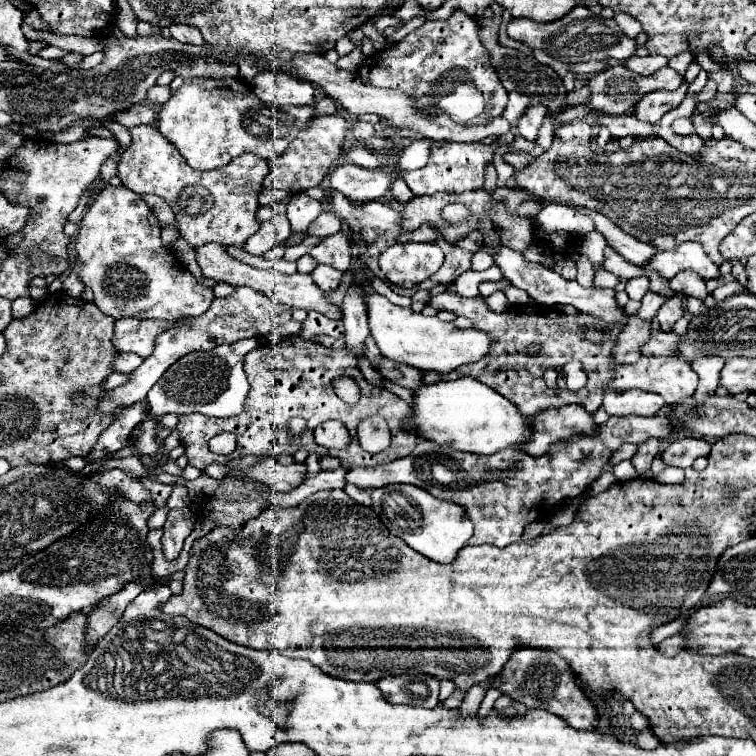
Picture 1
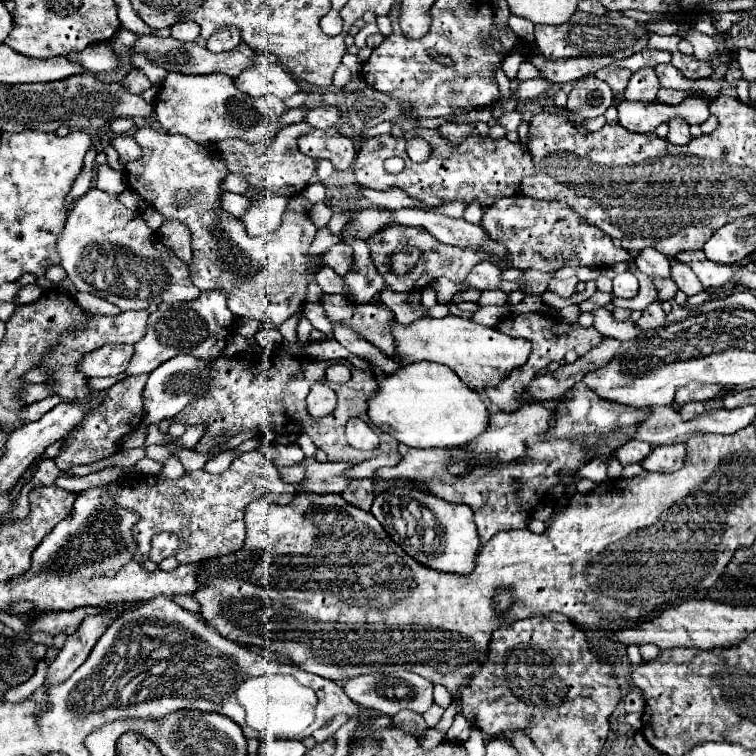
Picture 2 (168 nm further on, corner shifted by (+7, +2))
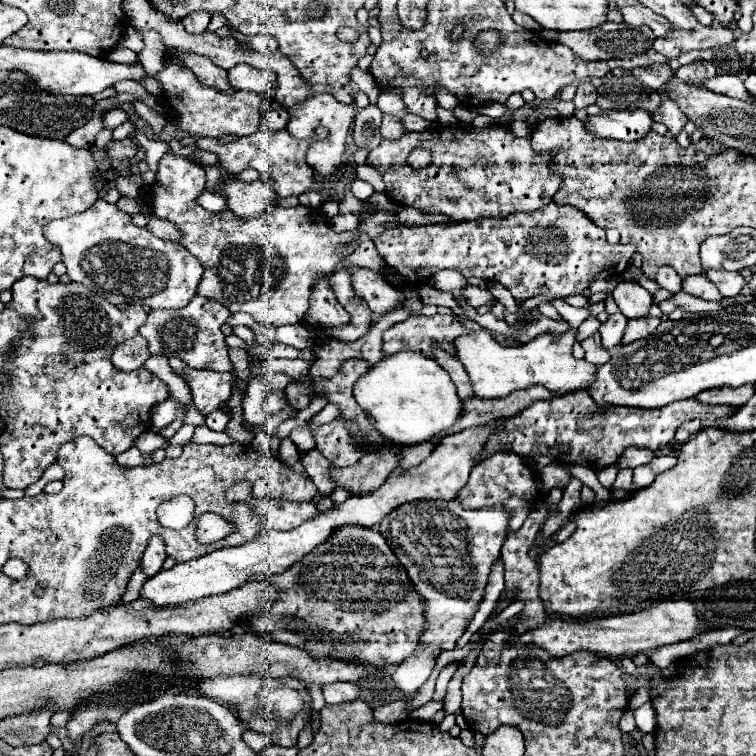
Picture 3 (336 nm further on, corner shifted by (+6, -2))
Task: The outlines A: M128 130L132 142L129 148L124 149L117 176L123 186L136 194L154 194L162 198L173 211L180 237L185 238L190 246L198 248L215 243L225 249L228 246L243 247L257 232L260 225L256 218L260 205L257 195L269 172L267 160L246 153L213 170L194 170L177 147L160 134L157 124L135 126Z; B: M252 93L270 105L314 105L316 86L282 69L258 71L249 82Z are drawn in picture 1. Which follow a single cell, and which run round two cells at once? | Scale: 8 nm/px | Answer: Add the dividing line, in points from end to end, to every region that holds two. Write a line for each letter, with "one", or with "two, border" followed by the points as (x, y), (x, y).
A: one
B: one

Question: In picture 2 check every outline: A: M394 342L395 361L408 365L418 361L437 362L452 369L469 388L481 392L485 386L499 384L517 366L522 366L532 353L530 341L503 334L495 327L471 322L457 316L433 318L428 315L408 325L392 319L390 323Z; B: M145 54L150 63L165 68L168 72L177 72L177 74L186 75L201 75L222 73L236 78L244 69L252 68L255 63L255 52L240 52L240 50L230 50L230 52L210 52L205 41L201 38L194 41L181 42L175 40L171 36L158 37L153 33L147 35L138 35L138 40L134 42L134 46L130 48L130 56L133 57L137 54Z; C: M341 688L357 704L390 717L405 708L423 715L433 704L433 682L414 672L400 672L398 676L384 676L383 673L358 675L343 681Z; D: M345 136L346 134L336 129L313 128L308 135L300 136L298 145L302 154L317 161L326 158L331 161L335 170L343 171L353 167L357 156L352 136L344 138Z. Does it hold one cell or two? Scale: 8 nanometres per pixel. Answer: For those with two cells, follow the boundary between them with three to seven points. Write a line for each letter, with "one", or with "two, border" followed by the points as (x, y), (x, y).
A: one
B: one
C: one
D: one

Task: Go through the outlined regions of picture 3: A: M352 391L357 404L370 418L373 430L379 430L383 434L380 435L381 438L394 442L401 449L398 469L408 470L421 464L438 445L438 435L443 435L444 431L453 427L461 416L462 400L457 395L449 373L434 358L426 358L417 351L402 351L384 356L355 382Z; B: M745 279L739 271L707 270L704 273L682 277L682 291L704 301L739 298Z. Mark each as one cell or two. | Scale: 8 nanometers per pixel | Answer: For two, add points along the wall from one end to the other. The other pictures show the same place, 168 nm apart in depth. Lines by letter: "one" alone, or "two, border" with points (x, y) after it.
A: two, border (436, 440), (432, 439), (400, 448)
B: two, border (705, 273), (706, 277), (724, 297)

